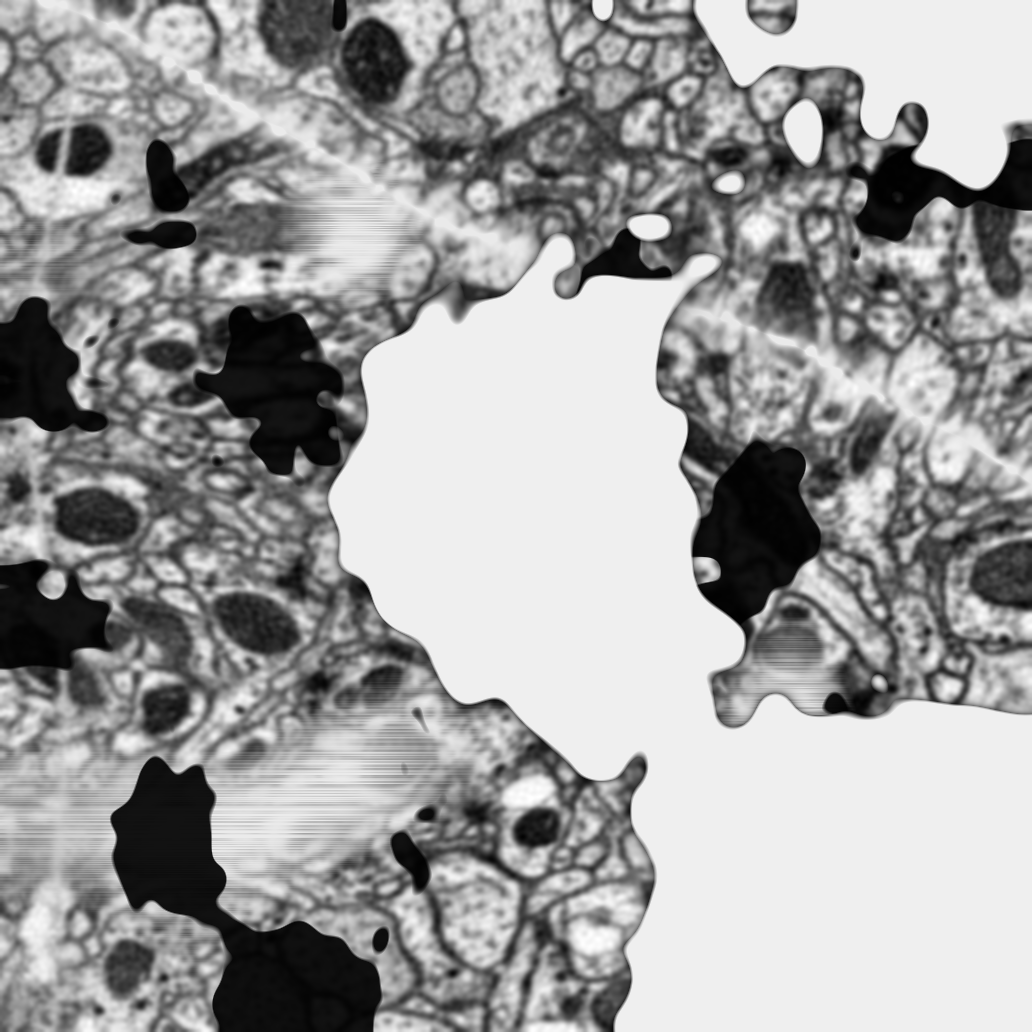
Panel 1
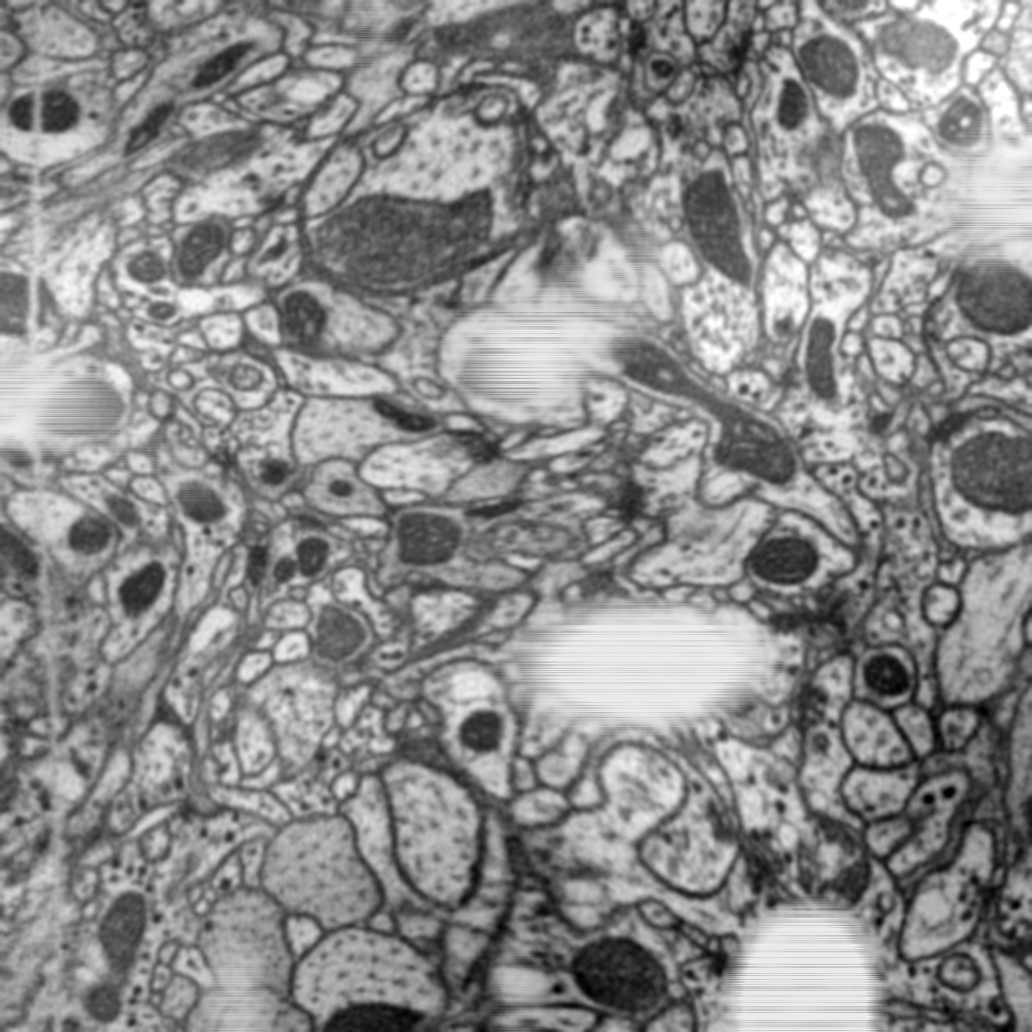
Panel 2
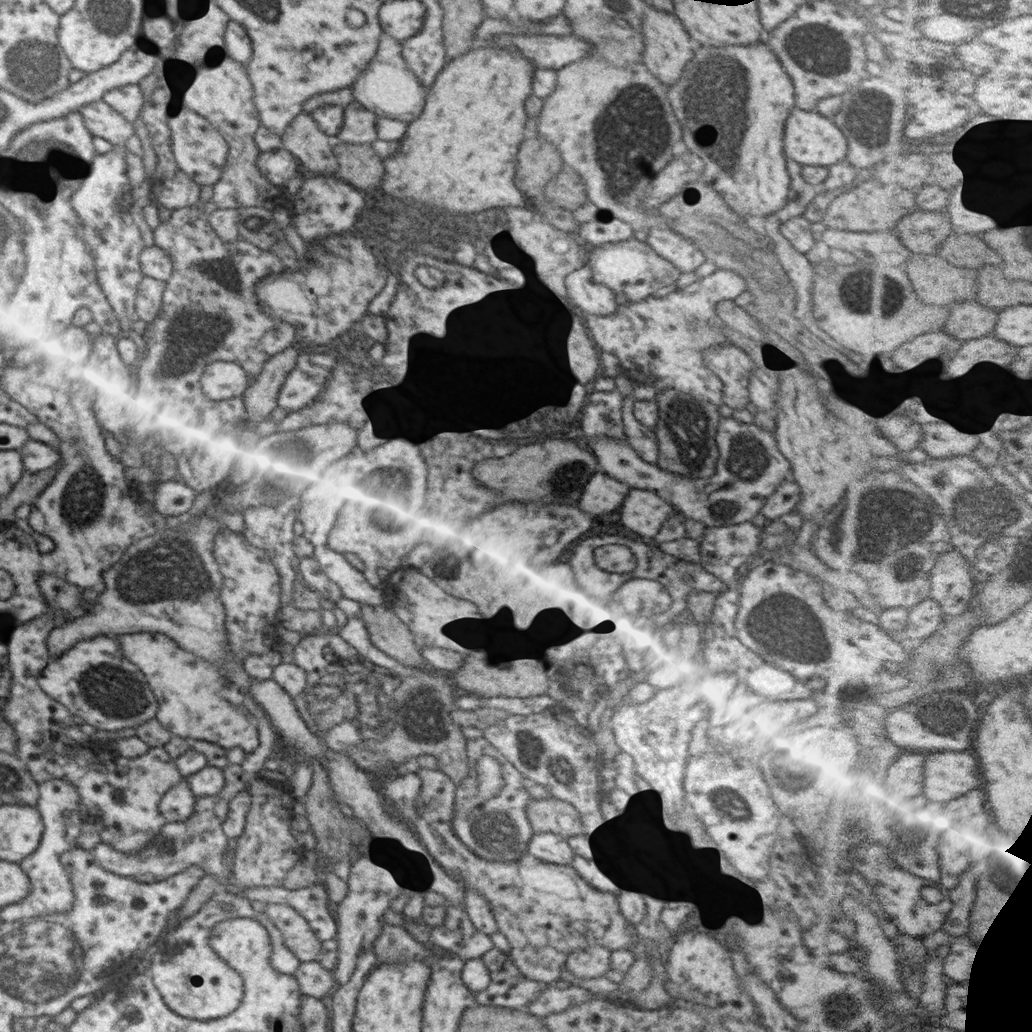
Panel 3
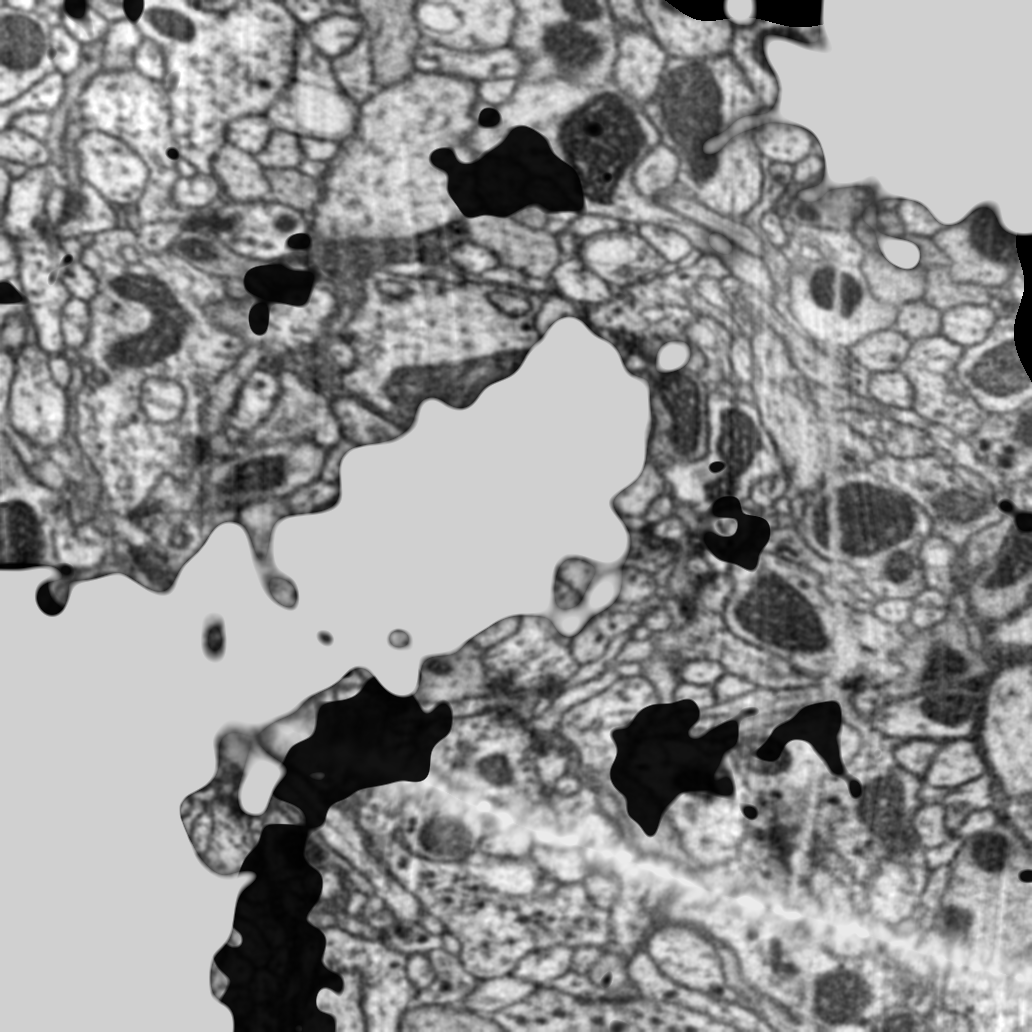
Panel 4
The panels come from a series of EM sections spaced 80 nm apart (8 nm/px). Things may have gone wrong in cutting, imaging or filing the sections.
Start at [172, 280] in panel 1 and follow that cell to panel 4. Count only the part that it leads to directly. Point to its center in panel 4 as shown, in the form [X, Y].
[712, 339]

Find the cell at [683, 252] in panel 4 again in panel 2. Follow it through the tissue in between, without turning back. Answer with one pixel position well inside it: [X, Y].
[271, 67]

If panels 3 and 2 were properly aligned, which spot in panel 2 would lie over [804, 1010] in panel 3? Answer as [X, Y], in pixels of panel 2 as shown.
[64, 804]

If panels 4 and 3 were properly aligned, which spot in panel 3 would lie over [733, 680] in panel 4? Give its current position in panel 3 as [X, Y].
[743, 691]

